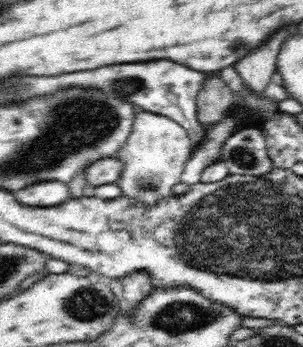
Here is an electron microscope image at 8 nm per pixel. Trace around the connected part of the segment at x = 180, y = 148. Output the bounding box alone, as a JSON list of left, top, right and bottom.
[115,111,194,205]

